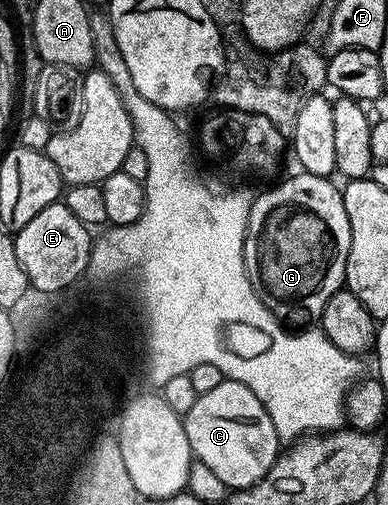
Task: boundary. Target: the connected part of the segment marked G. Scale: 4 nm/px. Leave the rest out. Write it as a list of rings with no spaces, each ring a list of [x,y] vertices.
[[[305,172],[297,173],[293,178],[288,178],[285,182],[278,183],[273,190],[268,190],[265,194],[260,195],[257,193],[253,197],[250,216],[248,217],[247,236],[244,237],[243,260],[246,264],[248,277],[252,279],[252,285],[256,287],[260,297],[264,299],[264,303],[272,309],[273,316],[279,318],[281,322],[289,327],[304,328],[320,319],[322,312],[326,308],[326,300],[330,300],[330,296],[334,296],[334,292],[338,292],[344,286],[346,260],[350,252],[350,220],[346,216],[346,204],[339,185],[335,186],[332,183],[334,181],[329,180],[327,177]]]

